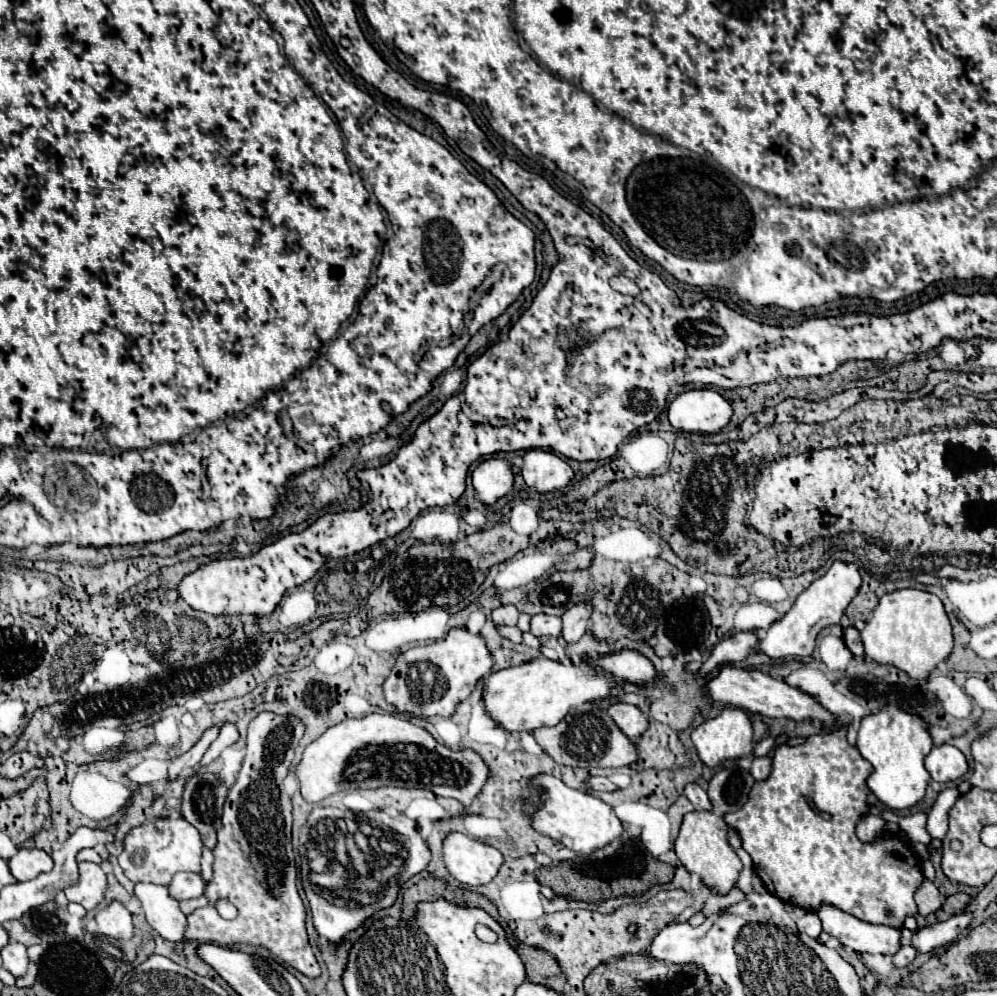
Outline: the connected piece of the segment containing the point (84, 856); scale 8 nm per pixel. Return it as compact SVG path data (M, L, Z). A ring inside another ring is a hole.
M93 848L82 849L76 856L78 862L90 861L99 864L101 867L109 867L108 861L102 860L98 853Z

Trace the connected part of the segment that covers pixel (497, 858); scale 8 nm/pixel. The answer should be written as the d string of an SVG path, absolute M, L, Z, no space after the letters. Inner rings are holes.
M448 833L444 839L444 863L448 873L462 885L480 887L490 883L504 857L498 849L470 839L464 833Z

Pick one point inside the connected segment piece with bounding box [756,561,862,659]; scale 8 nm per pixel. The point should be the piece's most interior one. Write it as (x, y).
(822, 604)

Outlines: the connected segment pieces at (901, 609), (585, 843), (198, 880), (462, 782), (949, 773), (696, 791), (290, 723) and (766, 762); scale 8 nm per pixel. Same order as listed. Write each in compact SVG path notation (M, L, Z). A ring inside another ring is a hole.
M898 589L894 593L888 593L880 599L878 607L874 609L872 619L866 623L866 627L860 633L864 653L868 659L880 663L880 665L894 665L908 673L912 679L926 679L938 663L942 663L950 653L952 653L952 627L950 619L944 611L942 601L926 591L920 589Z
M538 775L538 777L530 779L530 785L544 789L542 791L544 805L532 817L534 829L560 841L564 847L590 855L590 853L610 845L614 839L618 839L622 835L624 827L622 827L620 819L614 815L612 807L606 805L602 799L582 793L580 789L570 789L552 775Z
M176 873L170 881L170 897L174 897L176 901L184 901L184 899L194 899L200 897L204 893L204 881L200 875L194 873Z
M372 713L360 719L346 719L330 727L320 739L312 741L296 767L302 797L310 803L344 789L374 789L382 785L422 787L440 797L454 797L464 807L480 793L488 779L488 767L478 753L464 749L452 751L440 745L426 729L394 717Z
M940 745L940 747L934 747L926 757L926 769L934 781L950 783L966 775L968 763L960 749L952 745Z
M696 783L686 785L684 795L690 799L690 803L694 805L694 809L702 809L702 811L710 811L710 809L712 809L710 799L708 799L706 791L704 791L700 785L696 785Z
M268 711L260 713L248 725L246 757L244 757L240 775L232 785L232 789L228 791L228 797L224 803L222 829L218 831L218 845L214 849L214 877L206 887L208 907L196 909L192 915L188 915L188 929L184 939L198 941L198 943L218 943L222 947L236 947L240 943L264 947L284 965L314 979L320 975L320 965L312 953L312 947L308 945L308 935L304 927L306 913L296 887L296 863L294 863L294 849L292 849L292 837L290 837L292 801L282 785L284 777L290 771L290 765L294 761L294 749L302 735L304 735L304 725L298 719L294 717L282 719L280 715L274 715ZM218 899L226 899L238 909L236 919L232 921L220 919L216 911Z
M756 757L756 759L752 761L750 773L752 773L752 777L754 777L756 781L768 779L770 771L772 771L772 759L770 759L770 757Z

